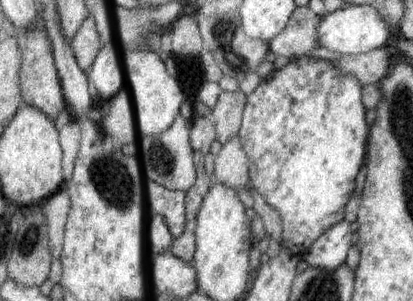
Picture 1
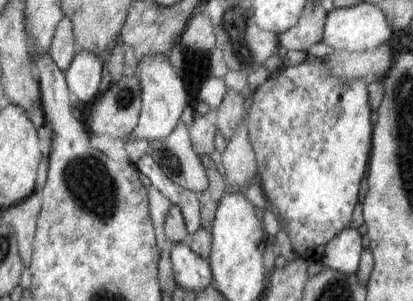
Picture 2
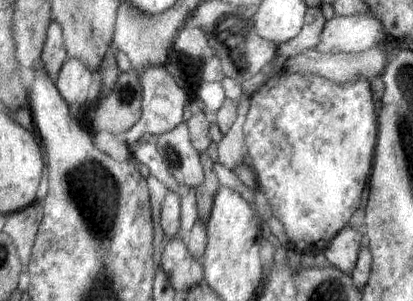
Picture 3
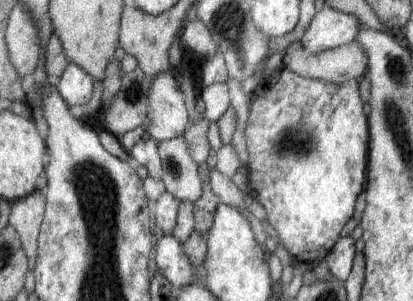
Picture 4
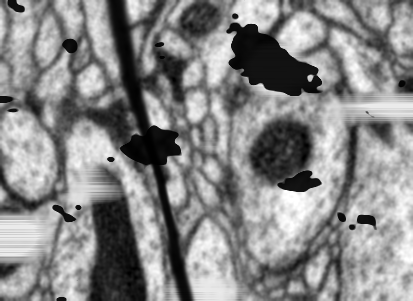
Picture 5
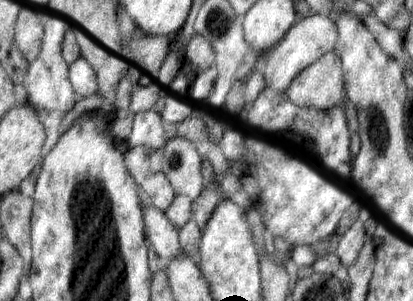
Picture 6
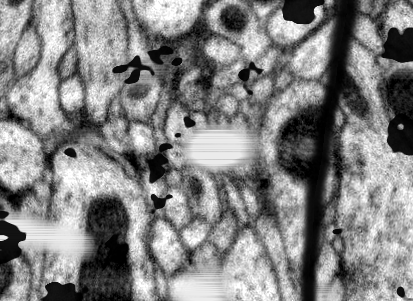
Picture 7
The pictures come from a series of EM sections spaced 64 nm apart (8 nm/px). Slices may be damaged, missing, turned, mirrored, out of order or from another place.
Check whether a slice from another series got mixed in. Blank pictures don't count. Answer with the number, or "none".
none

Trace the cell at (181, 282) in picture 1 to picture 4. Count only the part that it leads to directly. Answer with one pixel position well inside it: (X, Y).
(170, 257)

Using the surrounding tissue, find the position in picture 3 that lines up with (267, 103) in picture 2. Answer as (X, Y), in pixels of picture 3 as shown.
(266, 104)

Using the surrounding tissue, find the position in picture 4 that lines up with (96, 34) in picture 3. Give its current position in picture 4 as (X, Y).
(101, 36)

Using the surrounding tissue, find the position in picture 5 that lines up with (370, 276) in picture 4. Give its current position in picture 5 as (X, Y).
(346, 283)

